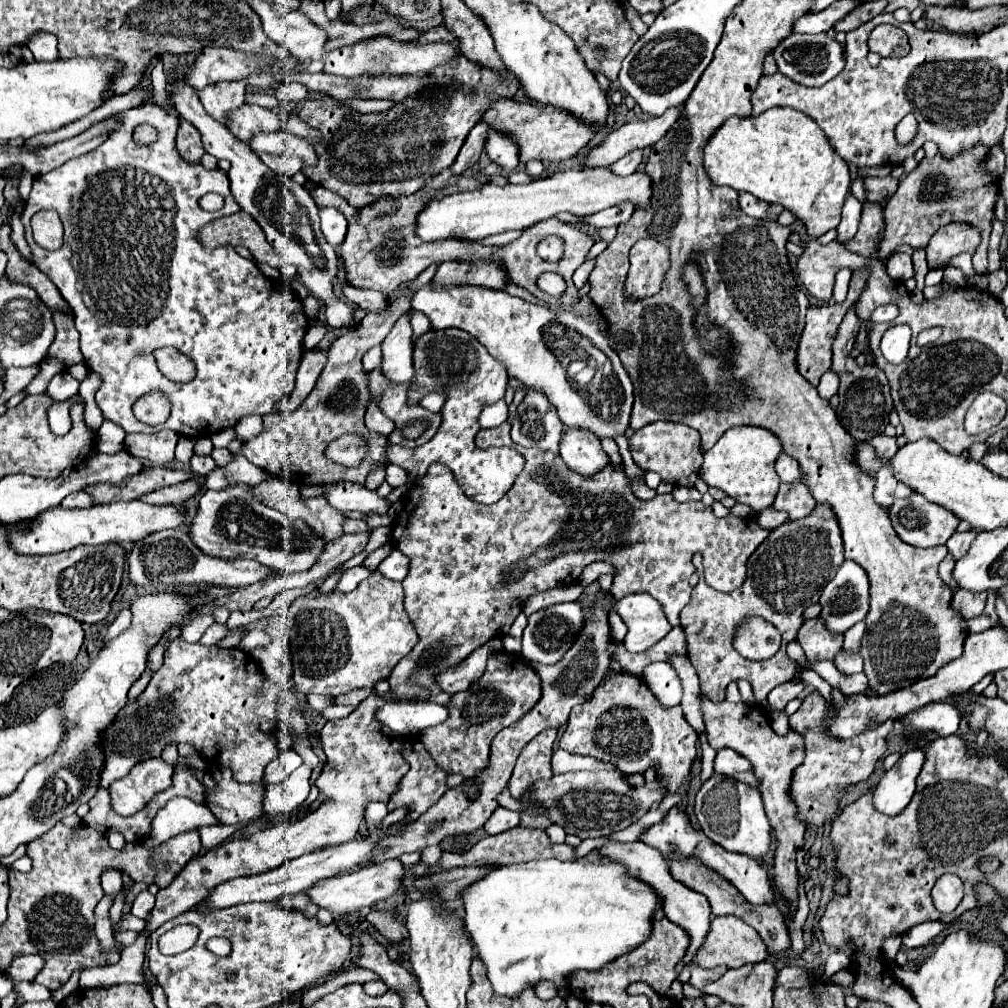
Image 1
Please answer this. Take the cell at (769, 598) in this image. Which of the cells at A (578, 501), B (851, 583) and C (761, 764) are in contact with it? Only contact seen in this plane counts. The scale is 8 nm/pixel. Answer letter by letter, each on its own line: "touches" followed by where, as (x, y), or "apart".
A: touches (704, 569)
B: touches (830, 580)
C: touches (712, 700)

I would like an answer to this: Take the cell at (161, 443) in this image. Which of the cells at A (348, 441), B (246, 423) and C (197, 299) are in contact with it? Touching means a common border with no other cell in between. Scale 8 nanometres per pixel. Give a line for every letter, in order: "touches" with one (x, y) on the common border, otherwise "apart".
A: apart
B: apart
C: touches (156, 432)

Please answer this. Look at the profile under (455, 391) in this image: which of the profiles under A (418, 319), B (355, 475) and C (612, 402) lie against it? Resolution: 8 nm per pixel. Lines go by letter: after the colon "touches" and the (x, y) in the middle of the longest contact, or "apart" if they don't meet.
A: touches (425, 333)
B: touches (387, 455)
C: touches (480, 343)

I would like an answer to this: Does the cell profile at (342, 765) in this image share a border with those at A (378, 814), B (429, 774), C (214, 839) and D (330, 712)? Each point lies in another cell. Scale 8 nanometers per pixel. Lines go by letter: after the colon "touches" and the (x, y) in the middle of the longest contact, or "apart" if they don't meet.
A: touches (367, 803)
B: touches (405, 773)
C: touches (215, 846)
D: touches (343, 717)

